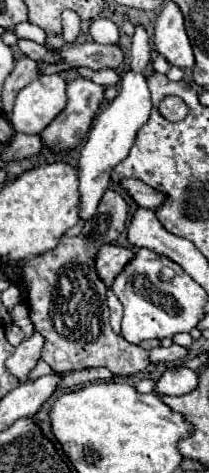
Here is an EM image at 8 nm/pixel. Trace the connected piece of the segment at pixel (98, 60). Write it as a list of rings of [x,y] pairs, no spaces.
[[[85,42],[85,44],[73,44],[71,48],[61,50],[63,62],[59,64],[49,64],[43,62],[43,74],[53,74],[53,72],[63,72],[71,70],[77,66],[87,66],[91,70],[103,70],[103,68],[113,68],[117,70],[123,64],[123,52],[117,44],[97,44],[97,42]]]

